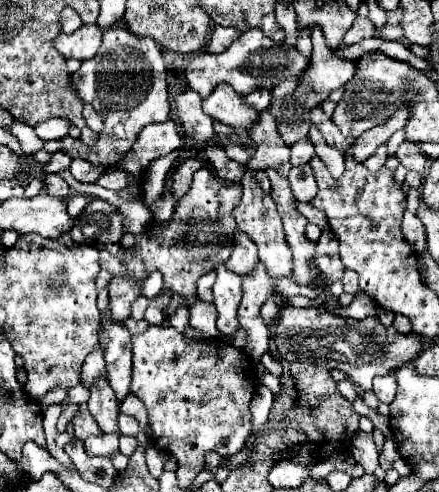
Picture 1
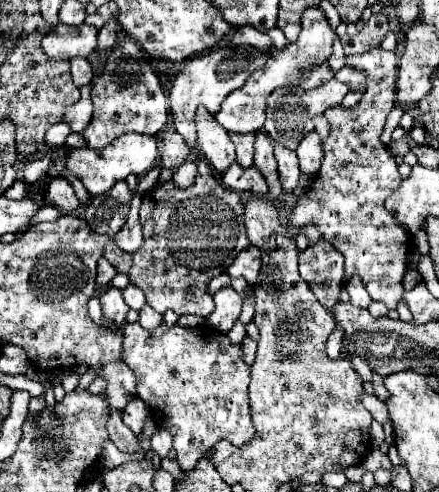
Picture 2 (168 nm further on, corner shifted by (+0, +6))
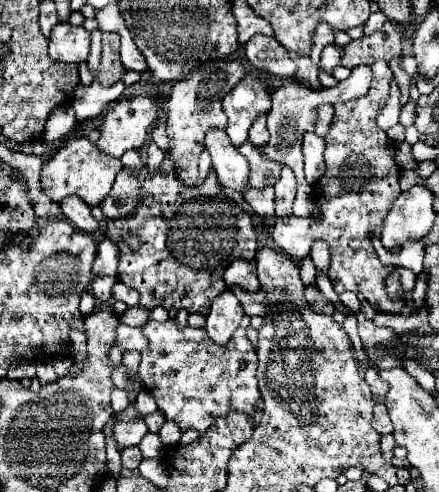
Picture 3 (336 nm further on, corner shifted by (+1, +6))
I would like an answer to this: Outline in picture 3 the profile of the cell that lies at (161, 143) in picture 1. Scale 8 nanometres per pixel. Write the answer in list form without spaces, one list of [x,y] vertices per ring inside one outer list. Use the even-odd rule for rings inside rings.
[[[78,136],[74,140],[66,140],[42,166],[42,190],[54,202],[60,204],[68,196],[78,196],[88,206],[98,206],[112,190],[116,172],[122,168],[118,158],[104,154],[96,144],[92,144],[86,136]]]

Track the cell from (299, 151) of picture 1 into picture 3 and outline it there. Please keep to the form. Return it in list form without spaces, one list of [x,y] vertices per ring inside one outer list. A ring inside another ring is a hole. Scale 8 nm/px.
[[[306,132],[304,140],[302,140],[302,152],[304,152],[304,172],[306,172],[306,180],[308,184],[316,184],[322,176],[324,176],[324,138],[314,134],[314,132]]]

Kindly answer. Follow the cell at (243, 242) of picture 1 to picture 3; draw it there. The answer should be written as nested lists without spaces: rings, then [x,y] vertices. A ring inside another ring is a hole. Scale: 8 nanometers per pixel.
[[[232,262],[224,272],[226,286],[238,286],[244,292],[258,292],[260,282],[256,276],[256,262]]]

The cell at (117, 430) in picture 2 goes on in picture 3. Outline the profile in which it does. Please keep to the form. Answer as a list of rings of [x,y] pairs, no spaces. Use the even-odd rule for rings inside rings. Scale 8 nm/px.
[[[130,446],[130,448],[122,450],[122,466],[124,468],[134,470],[134,468],[138,468],[140,460],[142,460],[142,454],[140,454],[140,448],[138,446]]]

